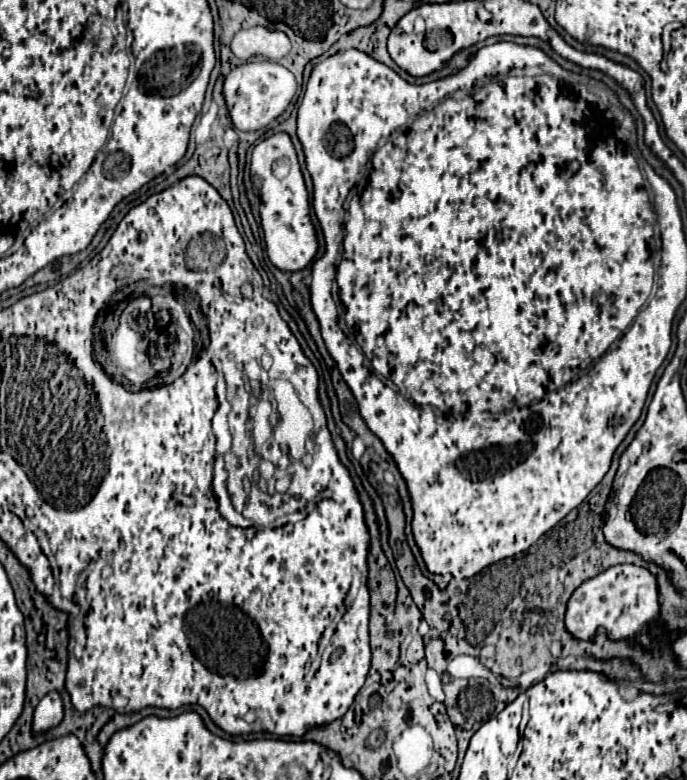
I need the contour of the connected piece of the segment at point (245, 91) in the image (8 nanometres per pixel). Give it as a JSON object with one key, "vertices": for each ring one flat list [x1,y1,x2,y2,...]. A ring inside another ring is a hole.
{"vertices":[[251,61,233,69,225,77,223,95,231,113,231,121,241,131,257,131,277,119,291,103,297,91,297,81,291,71,273,61]]}

